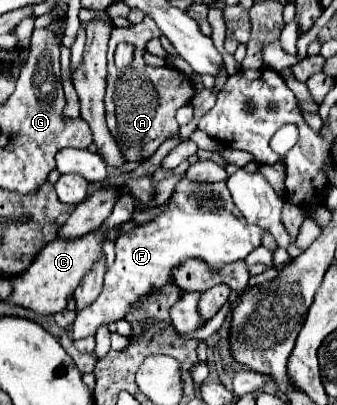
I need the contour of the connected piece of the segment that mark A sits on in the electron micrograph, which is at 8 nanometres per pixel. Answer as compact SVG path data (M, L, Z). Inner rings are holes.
M144 16L140 24L132 24L130 28L112 28L112 36L108 42L108 88L104 94L106 104L106 122L108 130L120 144L120 150L126 158L126 162L136 162L140 158L150 158L158 146L168 140L172 134L178 132L176 122L176 110L184 104L188 104L194 96L192 80L186 76L172 76L170 66L148 66L144 62L143 55L146 44L154 37L158 37L161 31L152 18ZM118 42L126 42L134 46L134 60L128 70L124 70L124 76L118 76L118 68L114 66L114 50Z

